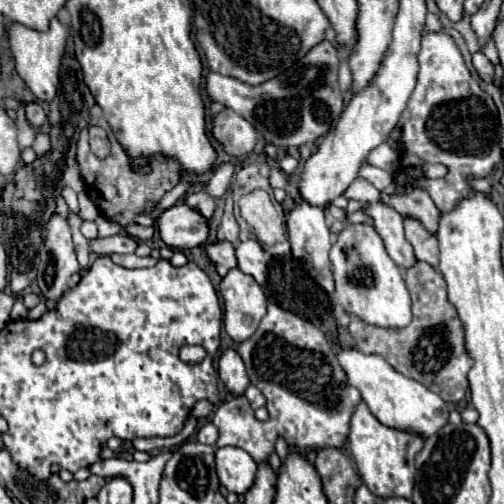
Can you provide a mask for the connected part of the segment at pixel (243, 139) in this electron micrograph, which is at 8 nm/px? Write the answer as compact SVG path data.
M226 109L224 113L218 113L214 117L214 137L224 145L224 151L232 157L246 155L256 145L256 131L254 127L236 115L234 111Z

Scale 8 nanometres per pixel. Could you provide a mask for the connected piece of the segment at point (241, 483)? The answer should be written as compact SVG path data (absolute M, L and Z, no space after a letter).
M220 447L216 449L216 469L220 483L230 493L244 495L254 485L258 465L244 449Z

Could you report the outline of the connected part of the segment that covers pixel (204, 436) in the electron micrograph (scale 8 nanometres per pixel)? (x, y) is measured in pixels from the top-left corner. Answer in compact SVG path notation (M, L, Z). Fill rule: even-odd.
M206 423L200 431L198 431L198 441L204 443L204 445L216 445L216 439L218 439L218 429L212 425L212 423Z

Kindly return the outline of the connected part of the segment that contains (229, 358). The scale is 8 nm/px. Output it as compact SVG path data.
M226 349L220 355L218 375L220 375L224 387L232 395L244 395L244 389L250 385L250 379L246 375L246 367L244 367L240 355L236 351L232 351L232 349Z

